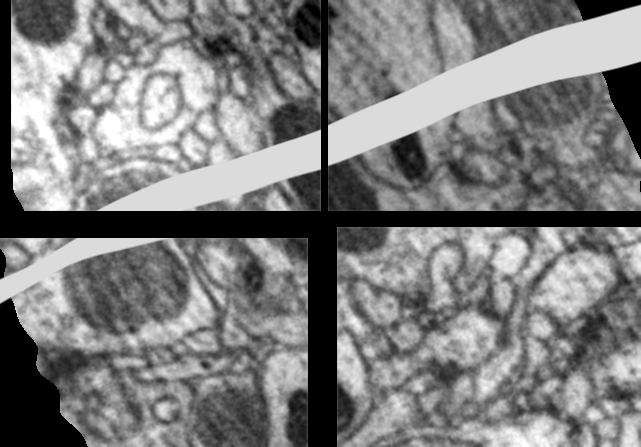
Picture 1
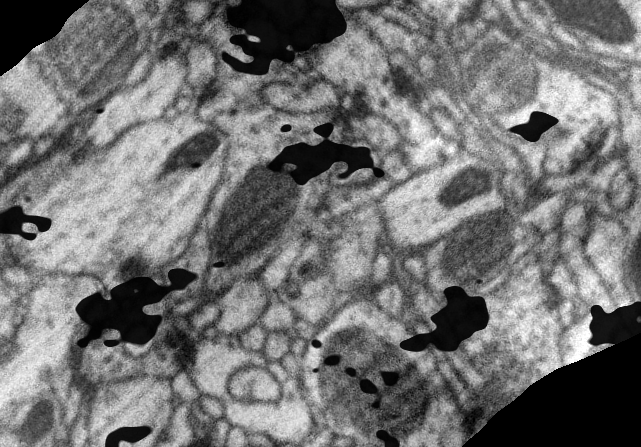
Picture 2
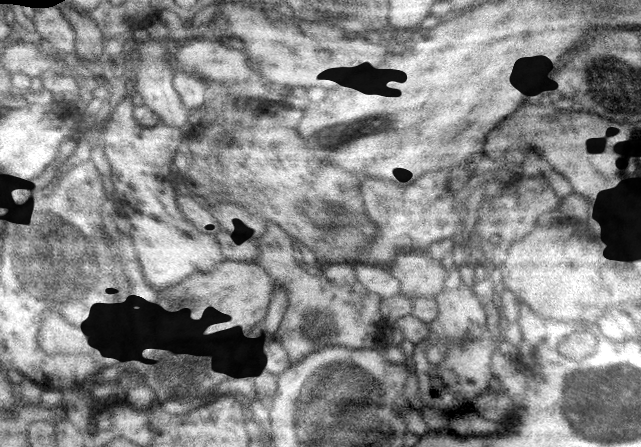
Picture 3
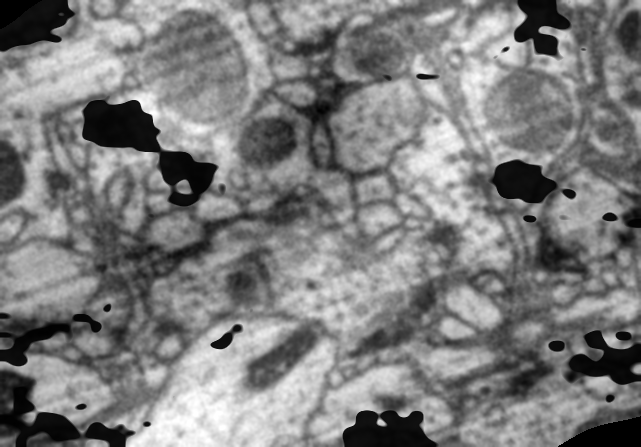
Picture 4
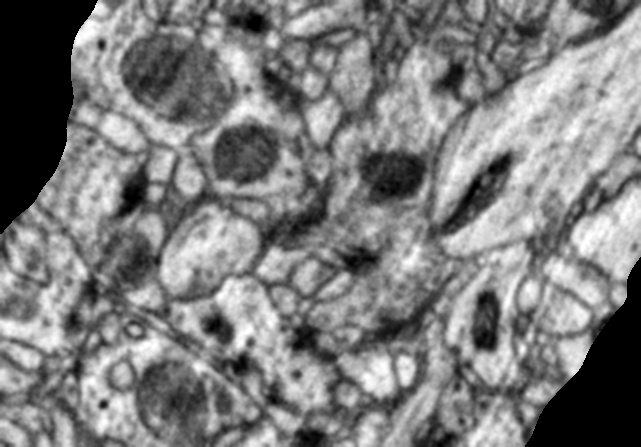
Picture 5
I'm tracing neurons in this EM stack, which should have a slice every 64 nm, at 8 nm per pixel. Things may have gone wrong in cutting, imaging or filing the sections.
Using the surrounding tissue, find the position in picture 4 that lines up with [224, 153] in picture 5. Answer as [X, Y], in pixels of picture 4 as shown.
[271, 123]

